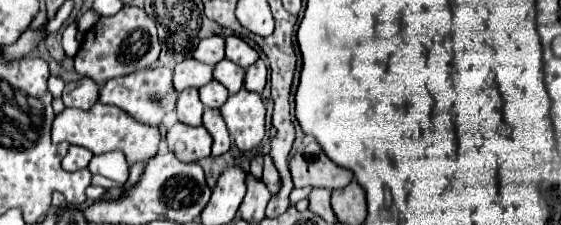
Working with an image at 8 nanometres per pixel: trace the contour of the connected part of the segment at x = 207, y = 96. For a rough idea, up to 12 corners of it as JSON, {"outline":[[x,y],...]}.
{"outline":[[216,80],[200,88],[206,108],[222,108],[230,96]]}

